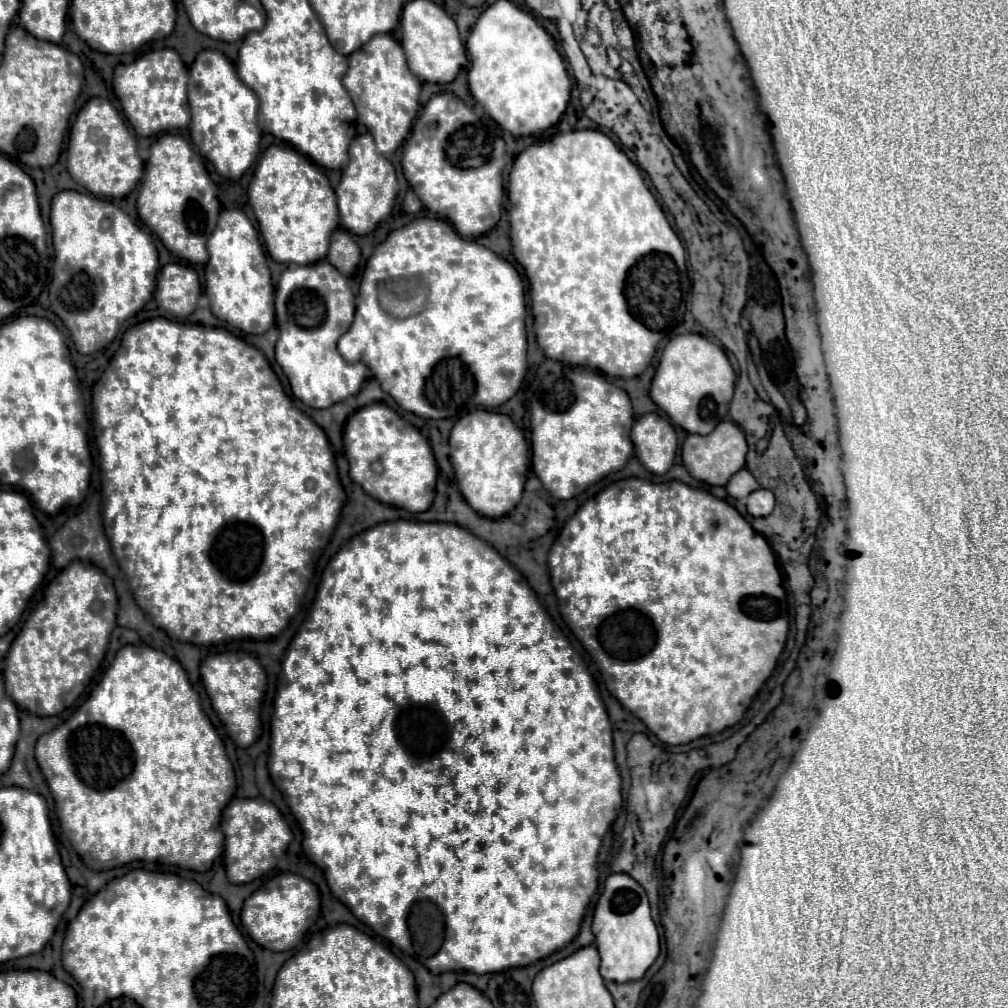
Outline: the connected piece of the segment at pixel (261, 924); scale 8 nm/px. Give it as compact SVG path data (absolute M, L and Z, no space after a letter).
M278 874L266 886L258 888L256 892L250 894L250 898L244 900L240 918L246 932L256 944L272 952L286 952L300 944L306 930L316 922L318 910L320 910L318 888L310 880L296 874Z

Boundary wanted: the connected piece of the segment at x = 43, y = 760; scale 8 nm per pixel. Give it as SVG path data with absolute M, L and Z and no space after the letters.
M122 646L88 700L64 724L36 742L36 762L56 802L62 834L92 870L132 860L162 862L206 872L222 855L220 814L232 798L236 778L224 744L200 708L182 664L150 646Z

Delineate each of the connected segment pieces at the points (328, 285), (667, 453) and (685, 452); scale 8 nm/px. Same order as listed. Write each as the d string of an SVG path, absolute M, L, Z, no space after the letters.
M320 260L310 266L288 266L278 284L276 284L276 326L280 330L280 338L276 342L276 362L290 382L292 394L312 408L328 408L336 402L346 400L348 396L358 394L366 380L368 368L360 362L348 364L336 350L338 336L342 336L354 318L354 294L346 282L346 278L326 260Z
M644 414L630 432L634 454L652 474L666 474L676 456L676 432L660 414Z
M720 422L714 432L700 436L700 434L690 434L684 440L682 446L682 462L688 468L688 472L706 484L712 486L726 486L730 476L744 468L744 458L746 458L748 446L744 440L744 432L734 424L734 422Z

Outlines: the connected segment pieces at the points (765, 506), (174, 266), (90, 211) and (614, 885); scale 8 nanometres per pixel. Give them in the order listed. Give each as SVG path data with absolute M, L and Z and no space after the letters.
M758 488L748 496L748 514L752 514L754 518L758 516L768 516L774 508L774 494L766 488Z
M170 262L160 270L154 298L160 308L184 318L194 312L201 292L202 285L195 270L180 262Z
M62 190L50 208L54 278L48 288L50 308L60 316L80 354L110 344L124 320L152 298L158 274L158 252L152 236L138 228L126 212L92 194Z
M610 874L604 892L598 898L592 932L600 952L600 974L606 982L640 980L660 954L660 938L656 924L650 916L650 906L644 888L628 874Z

